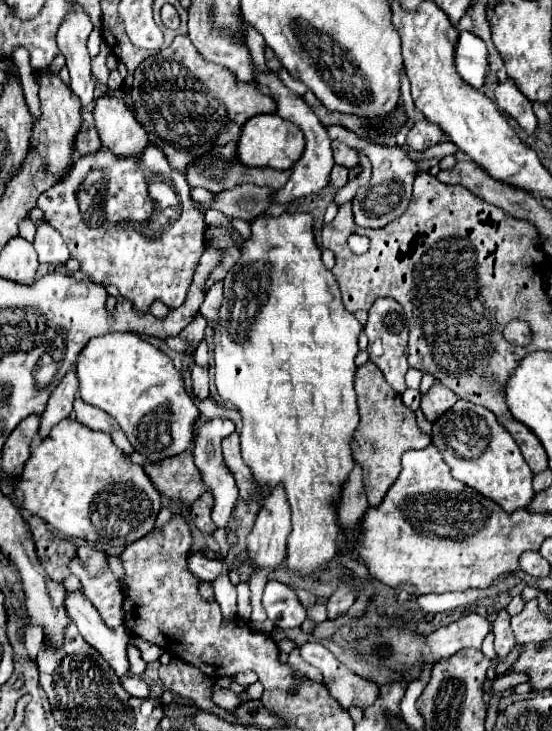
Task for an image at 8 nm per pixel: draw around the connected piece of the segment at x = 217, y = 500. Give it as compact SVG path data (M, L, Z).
M214 417L214 419L208 419L204 425L198 427L198 435L196 435L196 447L194 447L194 459L196 459L196 467L202 475L202 481L204 485L208 487L208 491L212 493L214 497L214 507L212 507L212 521L216 523L218 529L224 529L229 527L230 513L232 513L232 507L236 503L236 497L238 497L238 487L236 487L236 481L230 473L230 469L224 465L222 461L222 449L220 449L220 441L230 435L234 431L234 423L228 421L228 419L222 419L222 417Z

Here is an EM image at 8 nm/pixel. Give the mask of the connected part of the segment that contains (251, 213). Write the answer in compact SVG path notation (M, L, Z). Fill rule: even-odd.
M238 185L230 191L220 193L212 207L222 211L228 217L240 217L240 219L248 221L268 209L270 193L272 193L272 189L266 189L266 187Z

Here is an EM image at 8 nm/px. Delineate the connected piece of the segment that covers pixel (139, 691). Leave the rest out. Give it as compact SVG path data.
M124 677L120 683L132 697L148 697L150 693L150 687L138 677Z

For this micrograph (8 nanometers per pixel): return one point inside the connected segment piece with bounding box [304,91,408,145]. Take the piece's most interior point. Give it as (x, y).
(379, 130)

